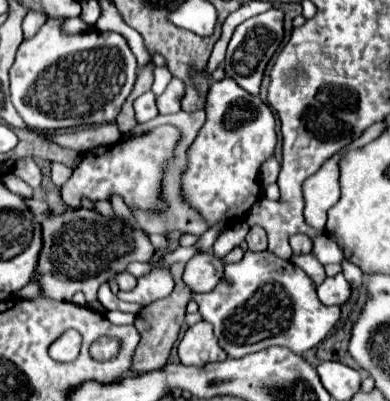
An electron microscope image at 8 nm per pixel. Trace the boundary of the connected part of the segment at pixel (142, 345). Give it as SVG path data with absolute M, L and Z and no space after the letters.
M183 262L171 264L171 272L173 272L173 278L175 278L175 290L165 300L157 300L157 302L145 306L145 312L137 314L137 318L135 318L135 328L141 334L141 342L139 342L139 346L135 350L135 356L133 356L133 372L141 374L141 372L157 370L169 358L169 350L179 336L179 330L181 330L181 326L185 322L185 314L187 314L187 304L189 304L191 294L193 294L187 288L187 284L183 282L183 270L185 270Z

